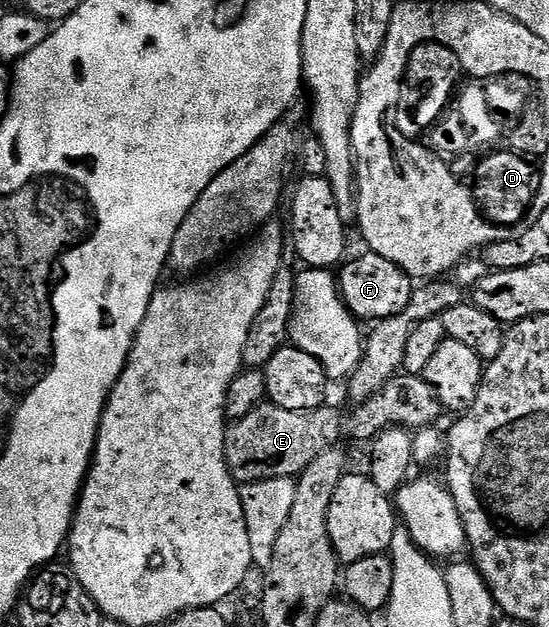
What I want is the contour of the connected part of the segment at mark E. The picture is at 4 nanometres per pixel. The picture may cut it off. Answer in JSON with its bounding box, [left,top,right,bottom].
[225,373,443,485]

